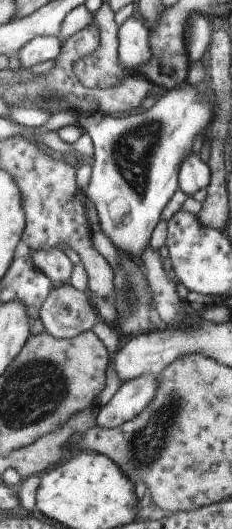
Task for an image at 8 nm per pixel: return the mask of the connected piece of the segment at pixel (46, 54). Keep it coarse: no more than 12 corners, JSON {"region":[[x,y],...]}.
{"region":[[34,37],[16,53],[20,69],[55,59],[62,42]]}

